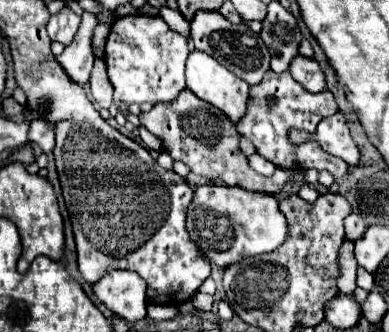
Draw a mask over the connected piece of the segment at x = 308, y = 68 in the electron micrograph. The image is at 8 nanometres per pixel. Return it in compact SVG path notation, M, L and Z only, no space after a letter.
M297 55L293 61L291 61L291 67L289 67L291 75L295 81L299 81L307 91L313 91L313 93L319 93L325 89L325 75L323 71L319 69L319 63L315 59L307 59L303 55Z

